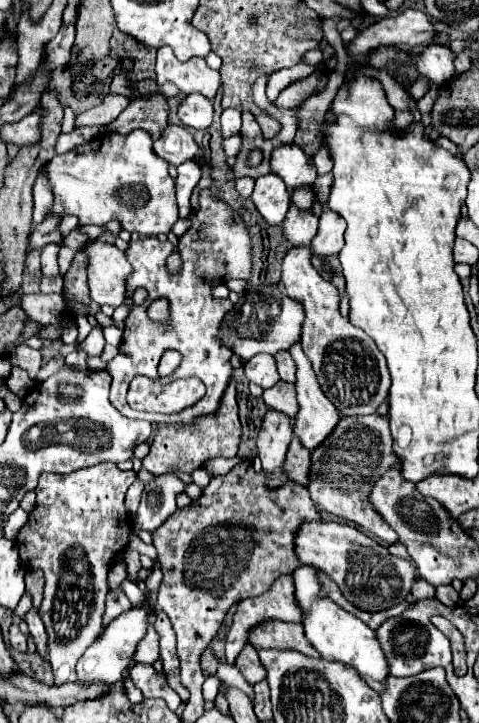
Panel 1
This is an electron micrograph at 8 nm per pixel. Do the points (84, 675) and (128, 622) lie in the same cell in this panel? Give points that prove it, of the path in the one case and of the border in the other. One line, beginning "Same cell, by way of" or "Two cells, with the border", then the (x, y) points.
Same cell, by way of (107, 652)

